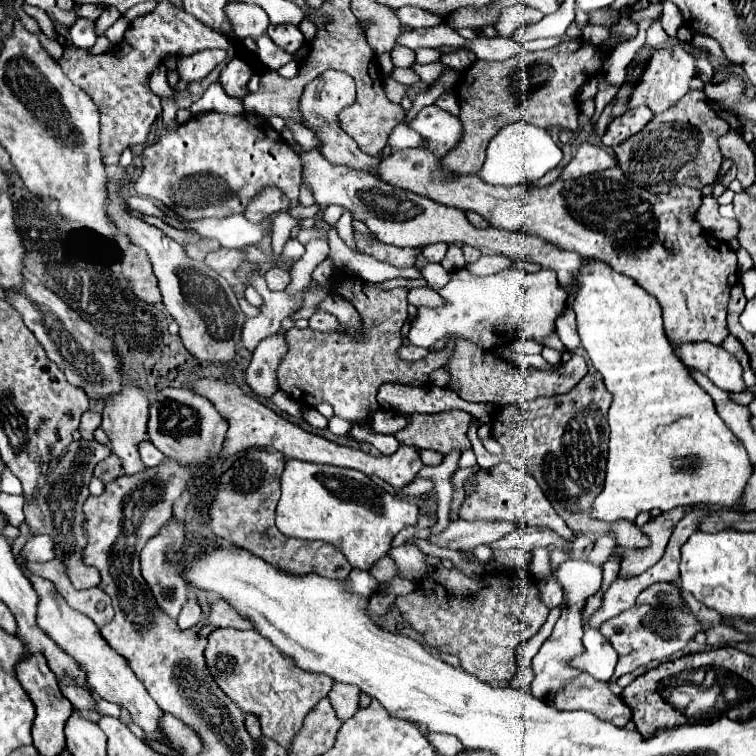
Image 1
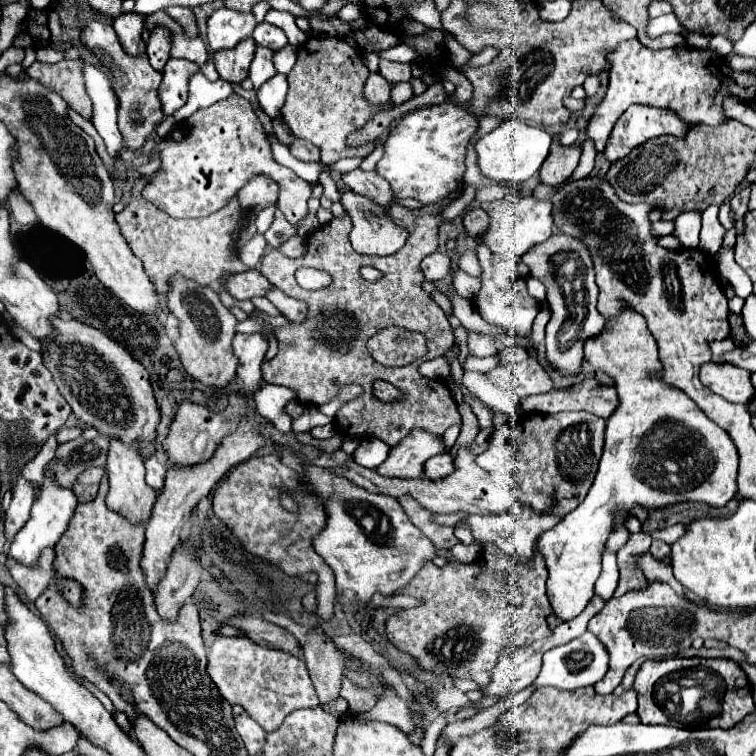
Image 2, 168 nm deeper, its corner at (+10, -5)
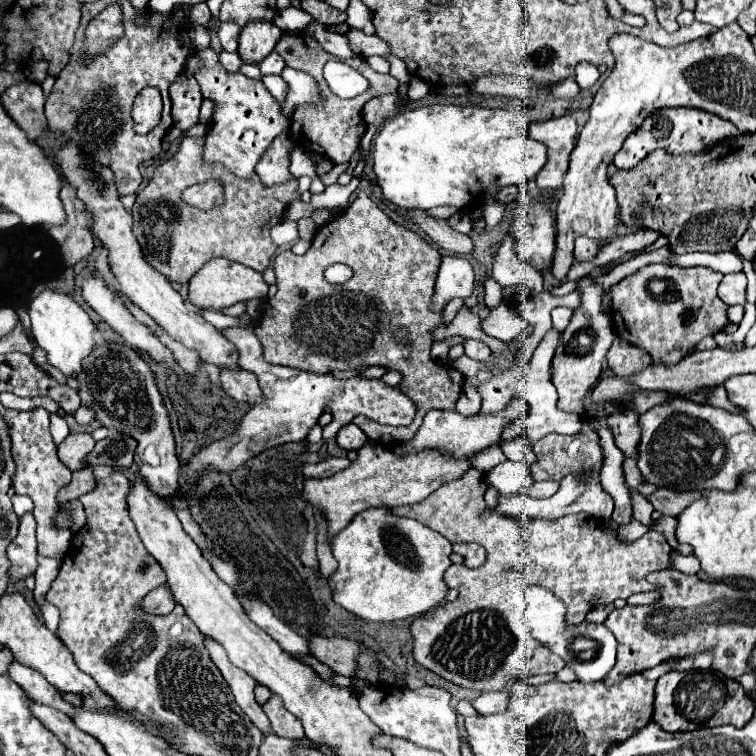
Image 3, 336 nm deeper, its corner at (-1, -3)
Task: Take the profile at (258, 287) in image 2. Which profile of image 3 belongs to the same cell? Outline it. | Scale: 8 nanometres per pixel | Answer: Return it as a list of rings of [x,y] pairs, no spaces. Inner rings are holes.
[[[212,259],[208,261],[188,283],[188,299],[190,303],[202,311],[202,309],[224,309],[240,301],[248,299],[264,299],[268,295],[268,283],[262,279],[260,273],[256,273],[250,267],[244,267],[240,263],[232,263],[228,259]]]

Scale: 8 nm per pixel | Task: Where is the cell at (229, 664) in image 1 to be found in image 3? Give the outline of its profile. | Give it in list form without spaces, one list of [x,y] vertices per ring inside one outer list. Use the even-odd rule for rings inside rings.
[[[272,695],[264,705],[262,711],[268,715],[272,731],[280,737],[290,737],[290,739],[298,739],[304,737],[304,727],[300,723],[300,719],[296,719],[296,715],[292,715],[290,711],[286,711],[286,707],[282,705],[282,699],[278,695]]]

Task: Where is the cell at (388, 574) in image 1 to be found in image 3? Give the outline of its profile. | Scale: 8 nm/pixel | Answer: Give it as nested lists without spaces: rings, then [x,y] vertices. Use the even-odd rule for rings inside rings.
[[[470,469],[464,477],[444,483],[438,491],[434,491],[428,499],[416,505],[402,505],[392,509],[394,515],[402,515],[414,521],[424,523],[426,527],[442,533],[450,542],[480,543],[486,549],[486,563],[478,569],[468,569],[466,565],[450,565],[444,579],[448,587],[460,587],[460,595],[452,603],[444,603],[420,617],[412,623],[414,635],[414,659],[434,671],[436,675],[476,691],[500,691],[508,681],[514,679],[530,679],[542,673],[556,673],[564,667],[564,661],[558,655],[552,655],[546,647],[542,647],[533,639],[525,621],[519,617],[528,617],[526,589],[536,583],[550,591],[554,591],[568,607],[568,621],[580,623],[586,619],[586,613],[594,605],[614,603],[616,599],[628,599],[634,593],[644,591],[644,577],[658,569],[670,569],[672,547],[666,543],[660,531],[646,531],[640,539],[632,543],[620,543],[618,535],[608,535],[600,519],[592,515],[568,515],[556,521],[548,519],[508,519],[500,515],[496,509],[488,509],[484,501],[484,475],[478,469]]]

